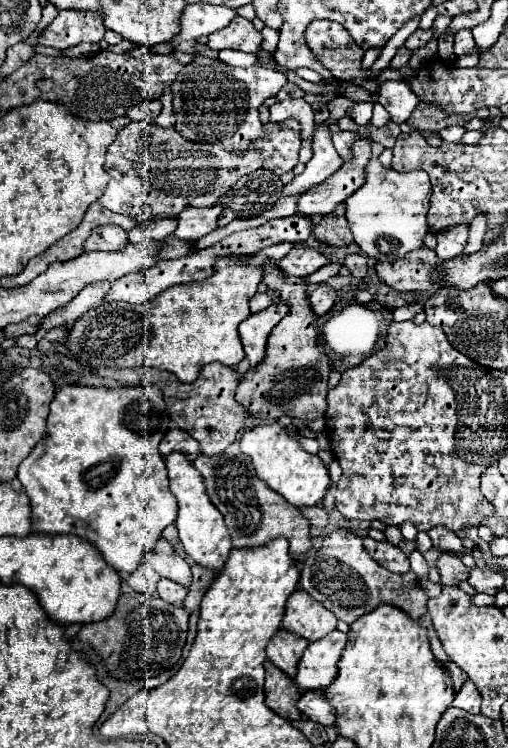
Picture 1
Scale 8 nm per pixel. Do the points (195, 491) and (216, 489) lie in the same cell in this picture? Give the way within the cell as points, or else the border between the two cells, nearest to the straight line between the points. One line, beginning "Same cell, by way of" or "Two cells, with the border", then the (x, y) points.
Two cells, with the border (193, 463), (193, 466), (203, 477), (205, 492), (209, 500), (211, 500), (215, 508), (221, 512), (225, 519), (225, 524), (232, 540), (232, 548)

